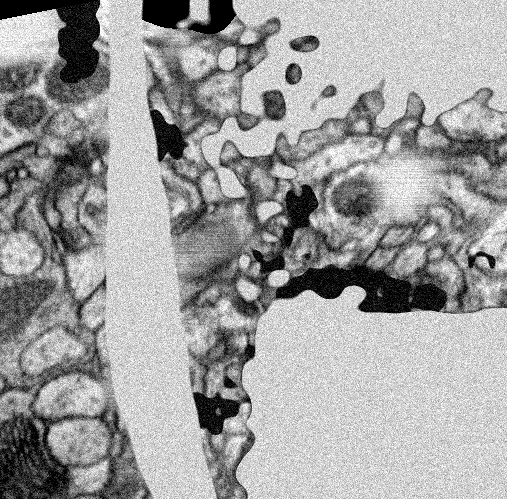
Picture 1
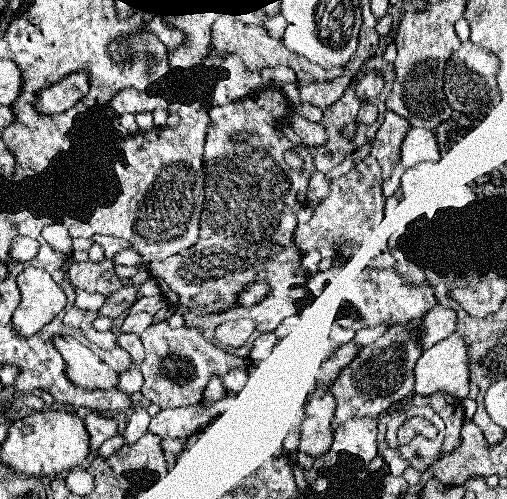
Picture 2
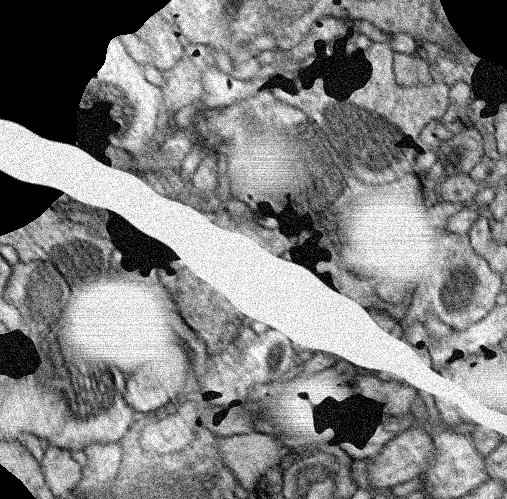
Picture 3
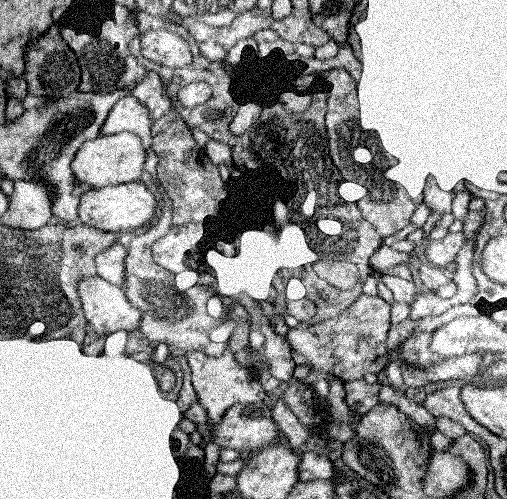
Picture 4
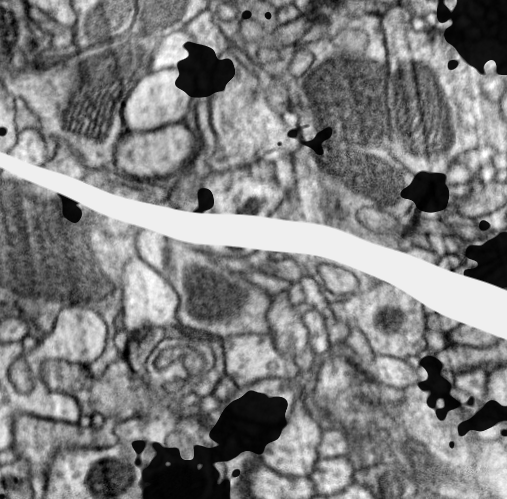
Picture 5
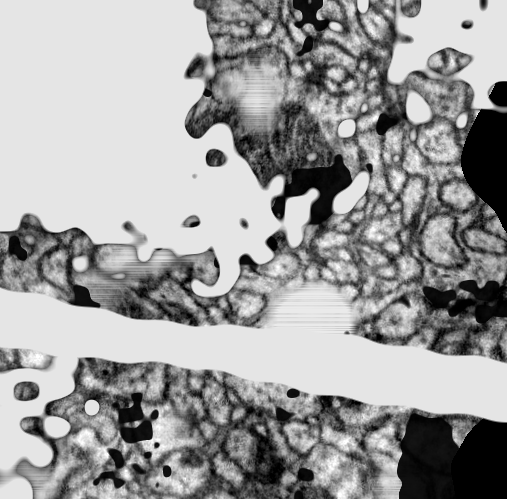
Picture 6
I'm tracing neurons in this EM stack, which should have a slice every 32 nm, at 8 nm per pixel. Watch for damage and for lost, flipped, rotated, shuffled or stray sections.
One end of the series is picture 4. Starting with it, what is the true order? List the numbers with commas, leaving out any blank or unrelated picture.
4, 6, 5, 2, 3, 1

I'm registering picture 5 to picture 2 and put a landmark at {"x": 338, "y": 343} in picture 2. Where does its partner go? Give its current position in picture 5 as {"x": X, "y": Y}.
{"x": 258, "y": 265}

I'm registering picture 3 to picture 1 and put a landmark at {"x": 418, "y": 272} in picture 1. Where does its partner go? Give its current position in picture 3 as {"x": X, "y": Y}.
{"x": 455, "y": 173}

